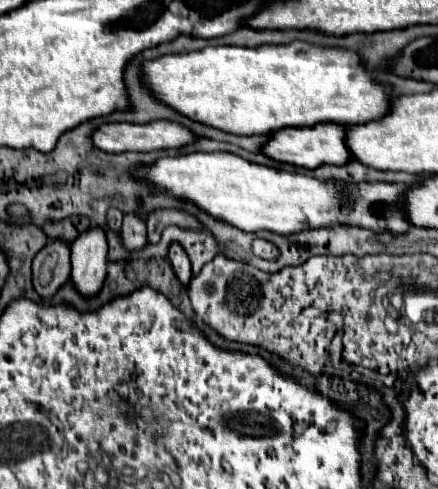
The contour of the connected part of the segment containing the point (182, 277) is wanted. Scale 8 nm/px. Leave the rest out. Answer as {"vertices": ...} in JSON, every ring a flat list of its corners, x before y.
{"vertices":[[173,243,169,247,167,257,169,257,169,261,171,261,171,265,173,265,179,281,183,285,187,285,189,279,191,279,191,261,189,261,189,255,183,251,183,247,179,243]]}

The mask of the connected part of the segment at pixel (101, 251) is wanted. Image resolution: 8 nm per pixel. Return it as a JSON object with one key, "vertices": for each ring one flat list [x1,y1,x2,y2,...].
{"vertices":[[89,227,71,243,71,279,83,295,95,295,107,273,107,237,101,227]]}

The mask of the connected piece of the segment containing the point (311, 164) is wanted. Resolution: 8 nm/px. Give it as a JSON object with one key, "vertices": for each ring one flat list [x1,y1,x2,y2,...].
{"vertices":[[319,123,315,127,285,127,283,131,275,131,275,135,269,137,267,145,263,147,263,153,273,157,281,163,299,165,305,169,315,169,319,165,331,163,331,165,345,165,351,161,351,151,347,151,347,143,343,143,343,131,345,127,339,127,337,123]]}

